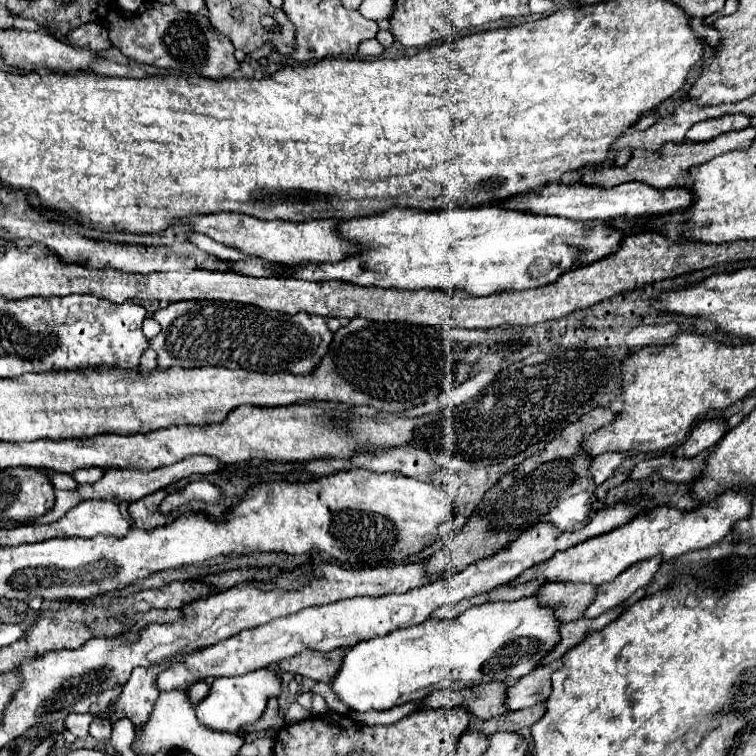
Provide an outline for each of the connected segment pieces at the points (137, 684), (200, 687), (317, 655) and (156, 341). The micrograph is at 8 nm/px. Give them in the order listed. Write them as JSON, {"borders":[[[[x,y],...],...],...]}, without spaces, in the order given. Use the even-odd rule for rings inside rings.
{"borders":[[[[170,661],[164,665],[154,665],[150,669],[136,667],[130,681],[122,687],[122,695],[110,706],[110,711],[104,713],[104,717],[108,717],[112,723],[128,718],[138,725],[144,725],[158,699],[158,689],[154,689],[154,677],[158,677],[158,673],[166,669],[166,665],[170,665]]],[[[204,680],[194,683],[188,690],[188,697],[192,704],[201,702],[209,693],[210,686]]],[[[334,649],[332,653],[320,653],[320,651],[304,651],[298,653],[286,661],[280,663],[282,671],[294,673],[294,675],[302,675],[314,681],[334,681],[340,665],[342,665],[342,657],[346,655],[348,649]]],[[[178,301],[158,309],[154,319],[162,329],[150,339],[150,347],[158,353],[160,369],[218,365],[226,369],[308,375],[318,367],[332,341],[324,317],[310,317],[308,313],[284,315],[242,303]]]]}

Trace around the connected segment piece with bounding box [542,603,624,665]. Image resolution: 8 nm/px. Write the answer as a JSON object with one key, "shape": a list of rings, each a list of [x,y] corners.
{"shape":[[[624,603],[618,605],[618,607],[614,607],[614,609],[610,609],[610,611],[606,611],[606,613],[602,613],[602,615],[598,615],[598,617],[594,617],[594,619],[582,617],[582,619],[578,619],[578,621],[574,621],[574,623],[562,623],[562,639],[560,639],[560,643],[554,647],[554,651],[544,657],[542,665],[544,665],[544,663],[550,663],[550,661],[554,661],[554,659],[560,659],[568,649],[576,647],[588,633],[604,629],[604,627],[606,627],[608,623],[612,623],[622,611],[624,611]]]}

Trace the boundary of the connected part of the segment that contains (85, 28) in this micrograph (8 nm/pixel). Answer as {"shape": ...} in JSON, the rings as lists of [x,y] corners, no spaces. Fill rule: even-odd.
{"shape":[[[84,23],[76,31],[68,33],[66,39],[70,43],[76,43],[80,47],[90,49],[92,53],[98,53],[98,51],[104,51],[104,49],[112,47],[112,43],[108,39],[108,29],[100,23]]]}

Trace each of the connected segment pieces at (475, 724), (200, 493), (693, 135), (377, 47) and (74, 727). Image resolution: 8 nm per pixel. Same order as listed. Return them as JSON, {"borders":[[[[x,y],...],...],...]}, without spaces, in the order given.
{"borders":[[[[538,703],[534,707],[512,711],[508,715],[494,717],[484,723],[480,723],[480,719],[474,719],[470,723],[470,729],[482,729],[486,735],[492,735],[496,731],[520,731],[520,729],[532,727],[544,713],[546,713],[546,703]]],[[[198,481],[198,483],[190,483],[186,489],[182,491],[176,491],[172,495],[166,497],[166,501],[162,501],[160,505],[160,511],[162,513],[170,513],[172,509],[176,509],[178,505],[182,503],[188,503],[192,499],[198,499],[198,501],[210,501],[210,503],[216,503],[222,499],[222,491],[208,483],[208,481]]],[[[740,113],[724,115],[724,117],[716,117],[716,119],[706,119],[706,121],[692,125],[686,133],[686,139],[688,141],[710,141],[712,137],[718,137],[718,135],[730,133],[730,131],[740,131],[748,125],[750,125],[750,117],[740,115]]],[[[376,39],[362,41],[362,45],[360,45],[360,49],[358,49],[358,53],[360,53],[362,57],[378,57],[382,51],[384,51],[384,47],[382,47]]],[[[70,713],[70,715],[66,717],[66,721],[64,721],[64,727],[66,727],[66,731],[70,731],[74,737],[86,739],[86,737],[88,737],[88,727],[90,727],[92,719],[94,719],[94,715],[90,715],[90,713],[84,713],[84,715],[80,715],[80,713]]]]}

